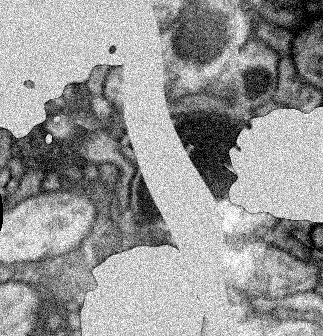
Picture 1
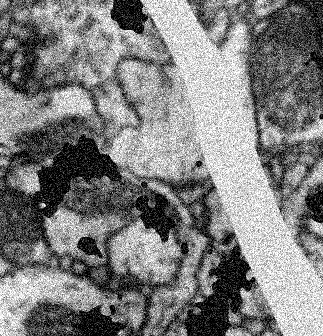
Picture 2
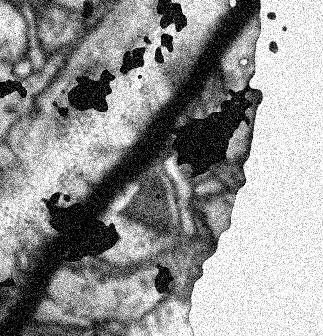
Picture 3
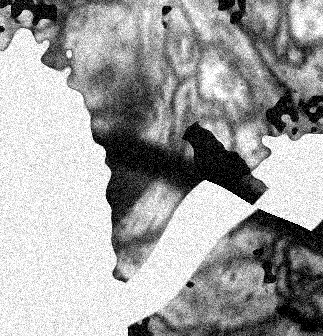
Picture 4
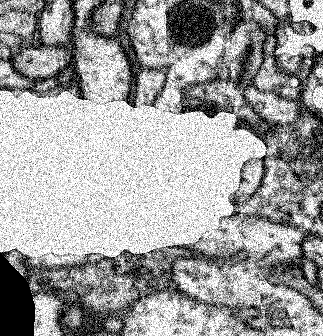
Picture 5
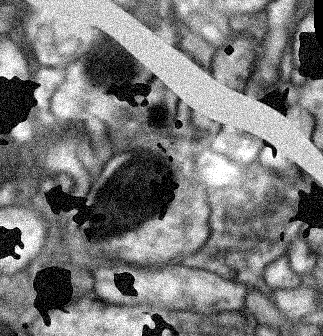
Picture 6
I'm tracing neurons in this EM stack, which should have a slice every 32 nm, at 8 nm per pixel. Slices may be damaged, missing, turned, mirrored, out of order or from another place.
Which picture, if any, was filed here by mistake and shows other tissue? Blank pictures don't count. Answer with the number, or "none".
2

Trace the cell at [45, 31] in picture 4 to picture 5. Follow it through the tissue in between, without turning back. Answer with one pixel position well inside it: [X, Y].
[106, 20]

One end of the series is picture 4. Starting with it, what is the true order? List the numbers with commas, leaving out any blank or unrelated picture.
4, 3, 5, 6, 1

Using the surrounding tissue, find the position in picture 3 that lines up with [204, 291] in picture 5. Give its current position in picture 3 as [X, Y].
[146, 300]

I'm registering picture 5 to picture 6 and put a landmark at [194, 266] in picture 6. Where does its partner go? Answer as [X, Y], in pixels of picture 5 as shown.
[248, 212]

